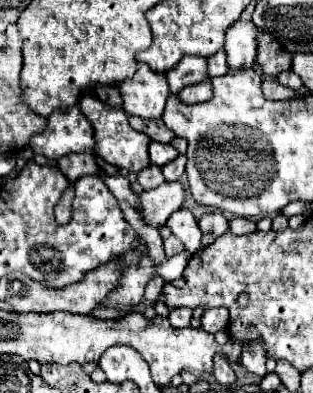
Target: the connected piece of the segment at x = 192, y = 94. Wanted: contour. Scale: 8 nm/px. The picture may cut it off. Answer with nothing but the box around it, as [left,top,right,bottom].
[180,80,212,104]

